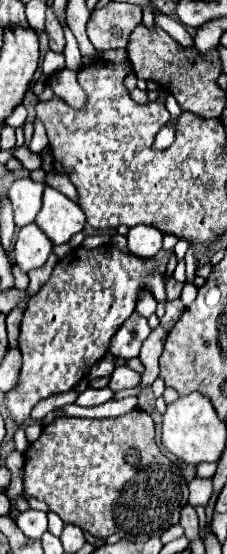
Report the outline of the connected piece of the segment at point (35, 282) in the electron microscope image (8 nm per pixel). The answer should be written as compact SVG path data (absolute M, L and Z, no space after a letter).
M50 254L48 256L48 260L46 260L46 264L42 266L42 268L36 268L36 270L30 270L30 286L28 286L28 296L26 296L26 300L32 296L32 294L36 294L38 292L38 288L50 278L50 274L52 274L52 268L54 268L54 264L58 262L58 256L56 254Z

